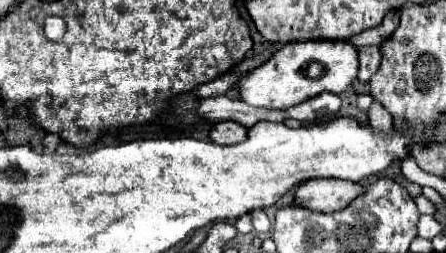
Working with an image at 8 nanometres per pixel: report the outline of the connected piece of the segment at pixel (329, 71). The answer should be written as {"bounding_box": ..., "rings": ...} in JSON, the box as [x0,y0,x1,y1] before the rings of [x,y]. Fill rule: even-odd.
{"bounding_box":[238,41,358,109],"rings":[[[298,41],[278,49],[270,61],[246,73],[238,83],[242,101],[254,107],[288,109],[324,91],[342,93],[358,77],[358,49],[350,41]]]}

